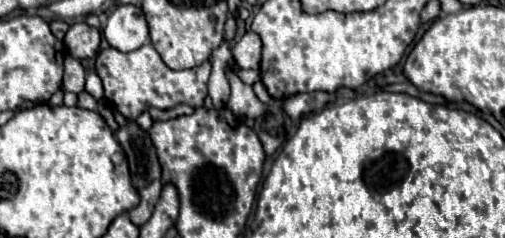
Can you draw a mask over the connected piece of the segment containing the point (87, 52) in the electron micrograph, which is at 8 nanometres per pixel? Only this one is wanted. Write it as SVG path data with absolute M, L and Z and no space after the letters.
M76 22L66 32L64 44L76 58L94 58L100 46L100 30L88 26L86 22Z

